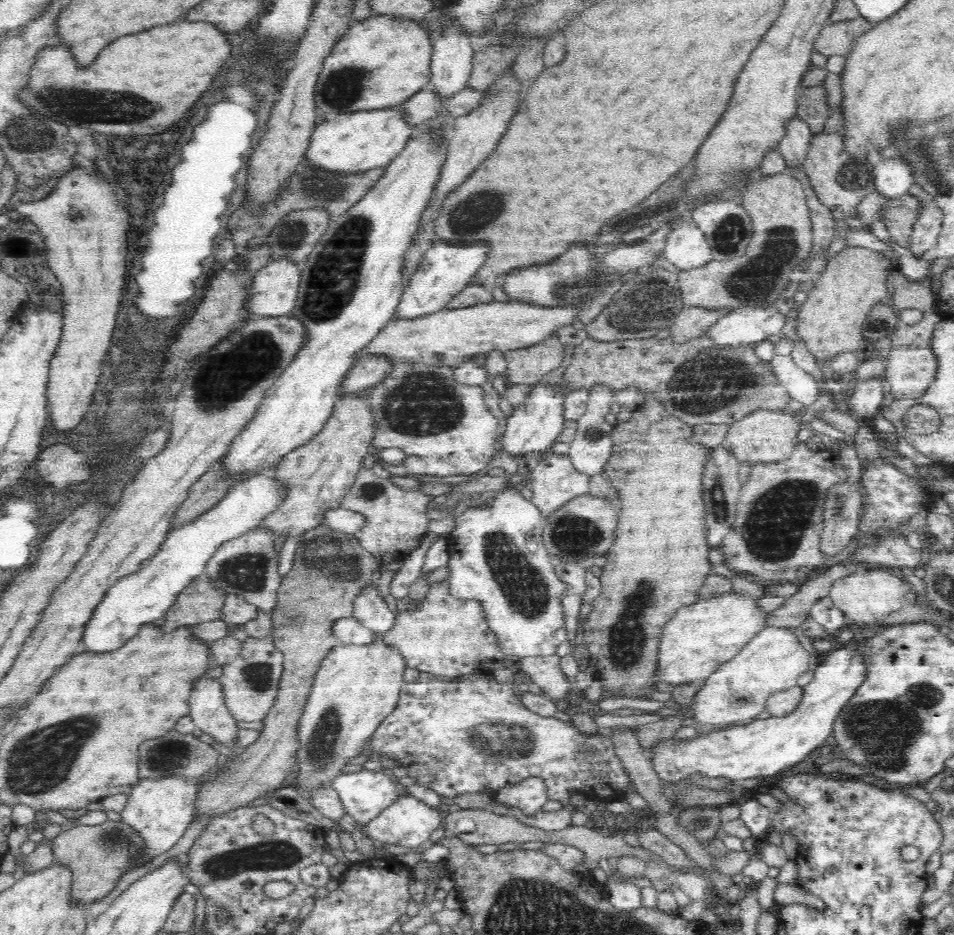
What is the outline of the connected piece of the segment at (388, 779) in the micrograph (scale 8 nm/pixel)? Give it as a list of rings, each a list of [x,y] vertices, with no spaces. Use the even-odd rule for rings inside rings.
[[[361,769],[354,773],[338,774],[336,778],[332,778],[330,785],[340,795],[345,812],[354,818],[356,823],[360,823],[364,827],[374,821],[385,809],[388,809],[405,794],[403,787],[385,770],[373,772]]]

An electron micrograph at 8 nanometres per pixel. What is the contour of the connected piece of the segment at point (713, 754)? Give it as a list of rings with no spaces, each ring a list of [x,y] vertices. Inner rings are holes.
[[[859,643],[836,645],[820,664],[813,667],[814,677],[804,686],[803,698],[796,710],[788,716],[773,716],[768,719],[754,719],[737,723],[733,727],[721,726],[707,735],[700,735],[689,741],[674,738],[658,742],[649,755],[654,770],[662,782],[678,782],[692,775],[712,778],[724,777],[730,783],[746,778],[777,775],[802,762],[821,747],[833,732],[833,724],[846,702],[854,696],[860,684],[866,680],[868,665],[858,648]]]

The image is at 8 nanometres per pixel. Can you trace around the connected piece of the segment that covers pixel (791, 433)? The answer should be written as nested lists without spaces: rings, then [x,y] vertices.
[[[756,410],[744,416],[740,420],[729,425],[728,432],[724,438],[724,442],[719,445],[736,456],[736,459],[742,464],[744,462],[751,463],[752,466],[760,464],[760,462],[781,462],[789,458],[793,448],[798,443],[796,436],[801,428],[791,411],[787,410]]]

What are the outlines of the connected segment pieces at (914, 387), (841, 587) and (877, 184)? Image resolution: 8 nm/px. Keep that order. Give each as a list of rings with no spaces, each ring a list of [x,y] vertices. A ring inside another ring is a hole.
[[[930,347],[891,349],[884,373],[888,401],[918,399],[934,381],[937,368],[938,360]]]
[[[867,568],[858,570],[840,580],[834,581],[829,597],[834,605],[845,615],[847,621],[859,624],[873,624],[874,621],[884,620],[893,612],[899,611],[906,601],[904,595],[909,589],[898,573],[886,568]]]
[[[880,159],[873,167],[874,192],[895,199],[909,194],[910,187],[914,185],[912,167],[904,159]]]

